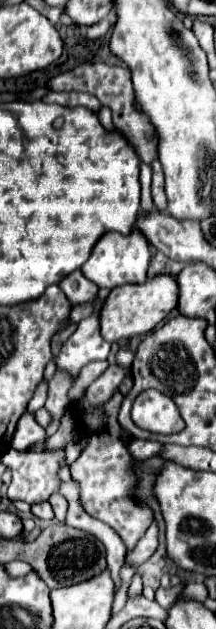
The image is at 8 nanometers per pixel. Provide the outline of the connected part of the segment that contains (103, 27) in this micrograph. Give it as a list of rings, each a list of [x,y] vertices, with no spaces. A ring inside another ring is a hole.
[[[101,20],[98,23],[94,23],[94,25],[90,25],[88,27],[88,33],[86,33],[86,39],[90,39],[90,41],[94,41],[94,39],[102,38],[109,31],[111,24],[108,20]]]

